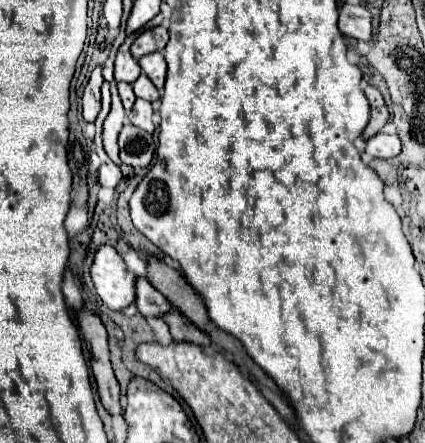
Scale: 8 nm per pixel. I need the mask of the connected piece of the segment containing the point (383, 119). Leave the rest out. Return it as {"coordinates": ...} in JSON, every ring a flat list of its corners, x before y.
{"coordinates":[[366,86,366,88,364,88,364,94,366,94,368,102,370,102,370,122,366,124,366,128,364,128,364,132,362,132,362,138,368,140,368,138,372,138,374,134,378,134,378,132,382,130,382,126,388,122,390,114,388,114,388,108,386,108,384,98,382,98,382,94,378,92,378,88]]}

